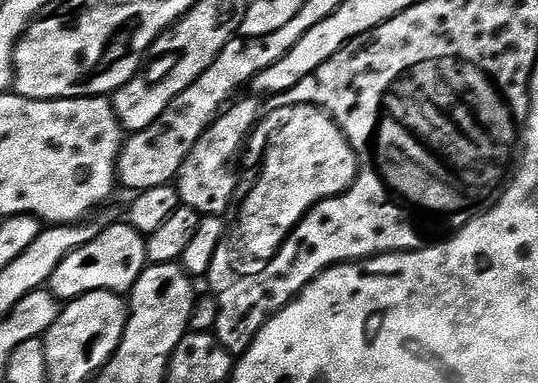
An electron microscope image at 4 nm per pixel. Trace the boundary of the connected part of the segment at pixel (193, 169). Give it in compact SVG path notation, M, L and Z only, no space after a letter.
M242 100L233 101L219 116L208 126L208 130L192 146L192 154L184 158L184 166L180 166L176 187L178 199L183 205L198 212L199 217L222 216L230 208L234 200L234 191L238 188L238 155L250 136L250 131L258 124L258 115L262 108L259 101Z

